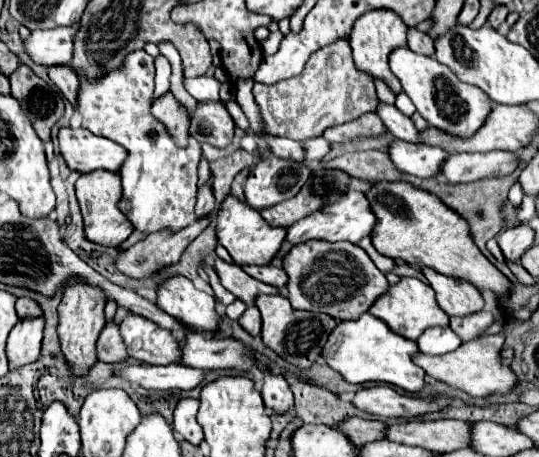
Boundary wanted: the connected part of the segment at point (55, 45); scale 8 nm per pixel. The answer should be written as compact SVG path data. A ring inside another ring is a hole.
M80 25L70 27L56 27L46 31L34 31L30 39L26 39L26 51L36 63L42 63L46 67L52 65L64 65L72 61L74 53L74 37L78 33Z

